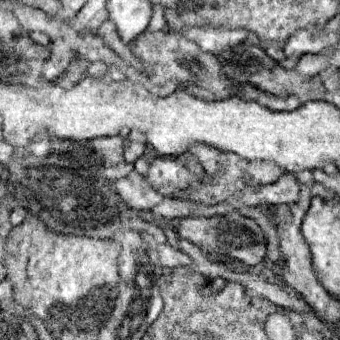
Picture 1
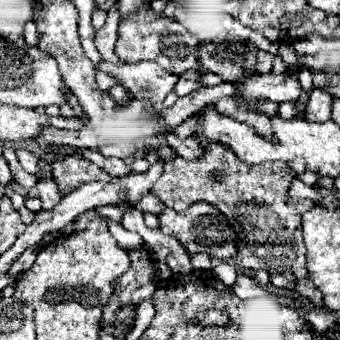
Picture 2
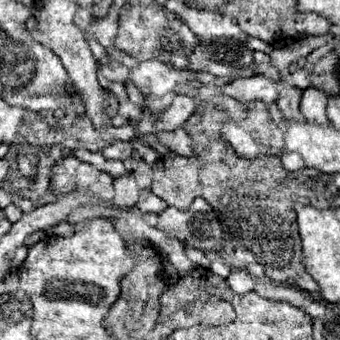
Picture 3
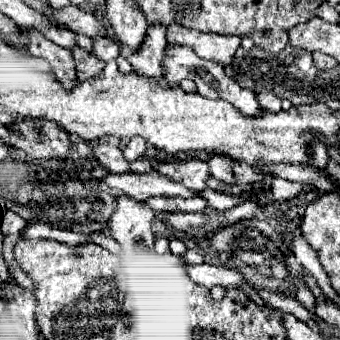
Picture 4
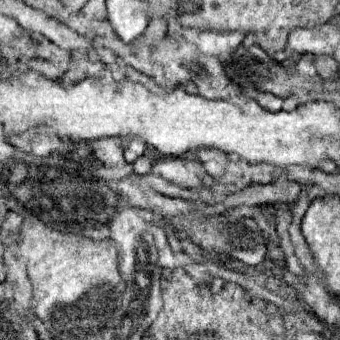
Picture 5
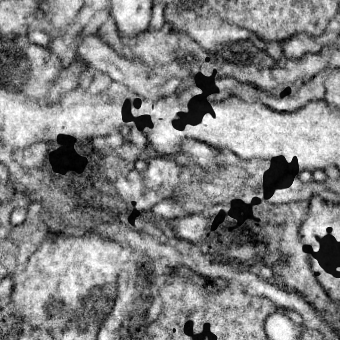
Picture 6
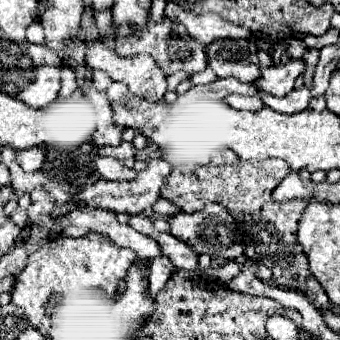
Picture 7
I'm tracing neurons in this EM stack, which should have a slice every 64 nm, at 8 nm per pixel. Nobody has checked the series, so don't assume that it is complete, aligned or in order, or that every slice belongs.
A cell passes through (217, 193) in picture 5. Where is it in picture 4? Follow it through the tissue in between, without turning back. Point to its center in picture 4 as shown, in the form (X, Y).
(245, 174)

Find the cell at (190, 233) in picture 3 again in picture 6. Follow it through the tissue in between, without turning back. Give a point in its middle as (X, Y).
(222, 232)

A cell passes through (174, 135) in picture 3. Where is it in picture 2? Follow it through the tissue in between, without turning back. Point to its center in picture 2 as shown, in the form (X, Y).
(185, 147)

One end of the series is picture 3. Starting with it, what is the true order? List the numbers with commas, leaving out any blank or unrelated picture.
3, 2, 7, 6, 1, 5, 4

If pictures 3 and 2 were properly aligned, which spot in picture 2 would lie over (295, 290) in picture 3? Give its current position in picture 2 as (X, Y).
(296, 296)

